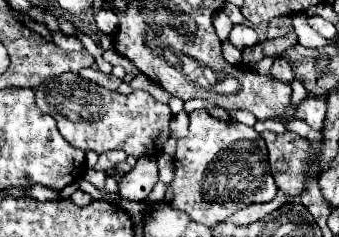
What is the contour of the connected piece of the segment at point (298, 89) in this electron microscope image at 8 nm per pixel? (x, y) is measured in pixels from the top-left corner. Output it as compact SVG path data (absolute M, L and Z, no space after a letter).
M294 79L294 81L290 83L290 87L292 87L292 107L288 109L286 117L292 117L292 115L294 115L294 111L296 111L296 107L298 107L298 103L300 103L302 99L306 99L306 97L308 97L308 91L304 89L304 85L302 85L298 79Z

